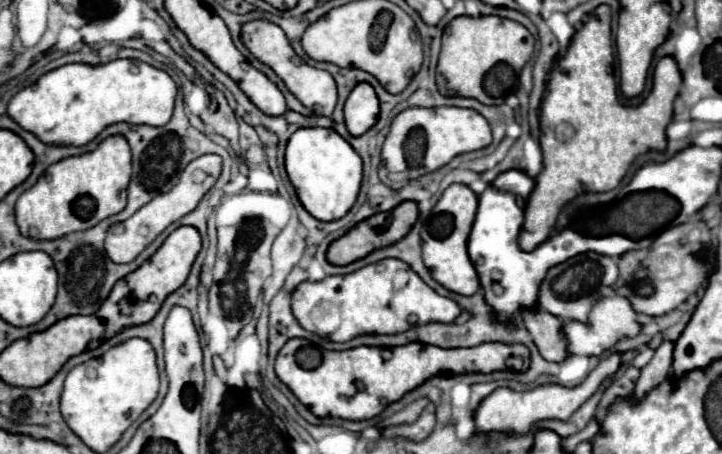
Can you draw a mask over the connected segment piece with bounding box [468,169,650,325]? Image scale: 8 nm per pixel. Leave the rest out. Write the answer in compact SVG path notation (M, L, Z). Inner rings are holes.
M510 169L510 171L500 173L488 185L488 189L480 195L476 219L472 225L470 239L468 239L468 255L480 277L486 303L492 307L494 319L502 325L516 323L516 315L524 309L530 309L530 311L536 309L538 291L540 291L542 281L546 278L548 270L558 265L562 259L570 259L586 251L594 251L598 255L608 255L608 257L620 257L626 251L636 251L636 249L644 249L650 245L650 239L632 241L630 237L616 235L616 233L604 235L604 237L592 237L578 229L564 229L564 231L557 231L559 233L551 235L534 251L520 251L518 233L520 233L522 219L524 219L524 205L533 188L534 179L528 177L524 171ZM494 271L500 271L500 275L493 277Z

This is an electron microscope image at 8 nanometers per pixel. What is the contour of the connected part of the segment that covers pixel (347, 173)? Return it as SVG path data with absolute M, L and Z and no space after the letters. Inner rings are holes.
M298 129L286 145L286 171L304 209L318 221L342 219L356 201L362 181L362 159L336 131Z

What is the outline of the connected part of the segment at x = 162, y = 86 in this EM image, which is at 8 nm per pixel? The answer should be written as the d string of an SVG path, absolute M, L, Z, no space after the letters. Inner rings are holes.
M116 59L106 65L96 65L96 67L82 65L82 63L70 63L70 65L58 67L42 75L34 85L16 93L12 101L8 103L8 115L24 131L36 135L46 145L84 147L92 139L96 139L106 127L114 123L150 125L150 127L166 125L174 111L174 99L176 99L176 83L172 81L172 77L162 69L150 67L148 63L132 61L132 59Z

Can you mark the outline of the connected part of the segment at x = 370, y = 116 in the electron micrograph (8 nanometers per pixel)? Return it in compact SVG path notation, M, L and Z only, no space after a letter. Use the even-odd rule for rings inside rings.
M358 83L344 105L348 131L358 137L366 133L378 119L378 97L368 83Z

